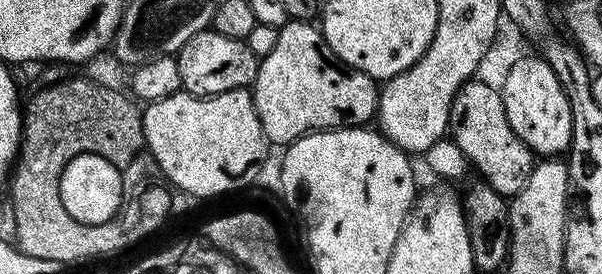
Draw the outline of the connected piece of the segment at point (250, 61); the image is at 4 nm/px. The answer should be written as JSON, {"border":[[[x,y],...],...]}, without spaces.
{"border":[[[210,27],[186,39],[175,58],[178,63],[181,90],[192,94],[193,97],[213,97],[226,91],[248,89],[256,80],[256,72],[260,66],[257,55],[250,49],[247,41],[218,35],[218,31]]]}

